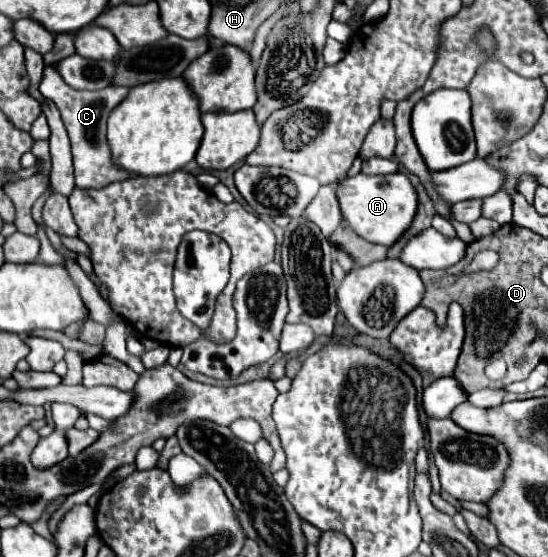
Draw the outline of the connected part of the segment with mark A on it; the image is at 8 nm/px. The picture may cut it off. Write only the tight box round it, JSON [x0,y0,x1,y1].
[337,173,417,247]

